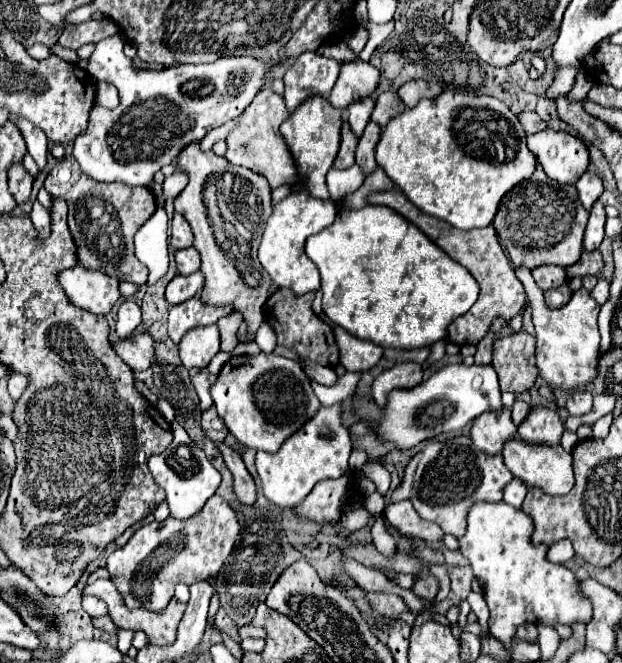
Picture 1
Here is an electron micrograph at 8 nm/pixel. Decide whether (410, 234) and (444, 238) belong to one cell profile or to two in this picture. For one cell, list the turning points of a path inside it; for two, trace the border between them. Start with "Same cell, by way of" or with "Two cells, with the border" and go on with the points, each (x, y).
Two cells, with the border (368, 204), (389, 207), (404, 219), (416, 225), (444, 253), (447, 253), (454, 261), (458, 261), (460, 265), (463, 265), (478, 282)

